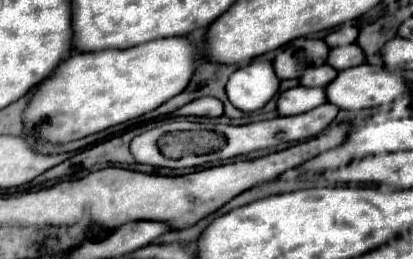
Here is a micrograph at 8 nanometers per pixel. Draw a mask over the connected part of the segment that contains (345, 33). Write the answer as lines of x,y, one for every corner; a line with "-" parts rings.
347,22
347,24
339,26
337,30
333,30
333,32
325,38
325,42
327,42
331,48
337,48
337,46
345,46
345,44
357,42
357,36
359,36
359,30
357,30
351,22

